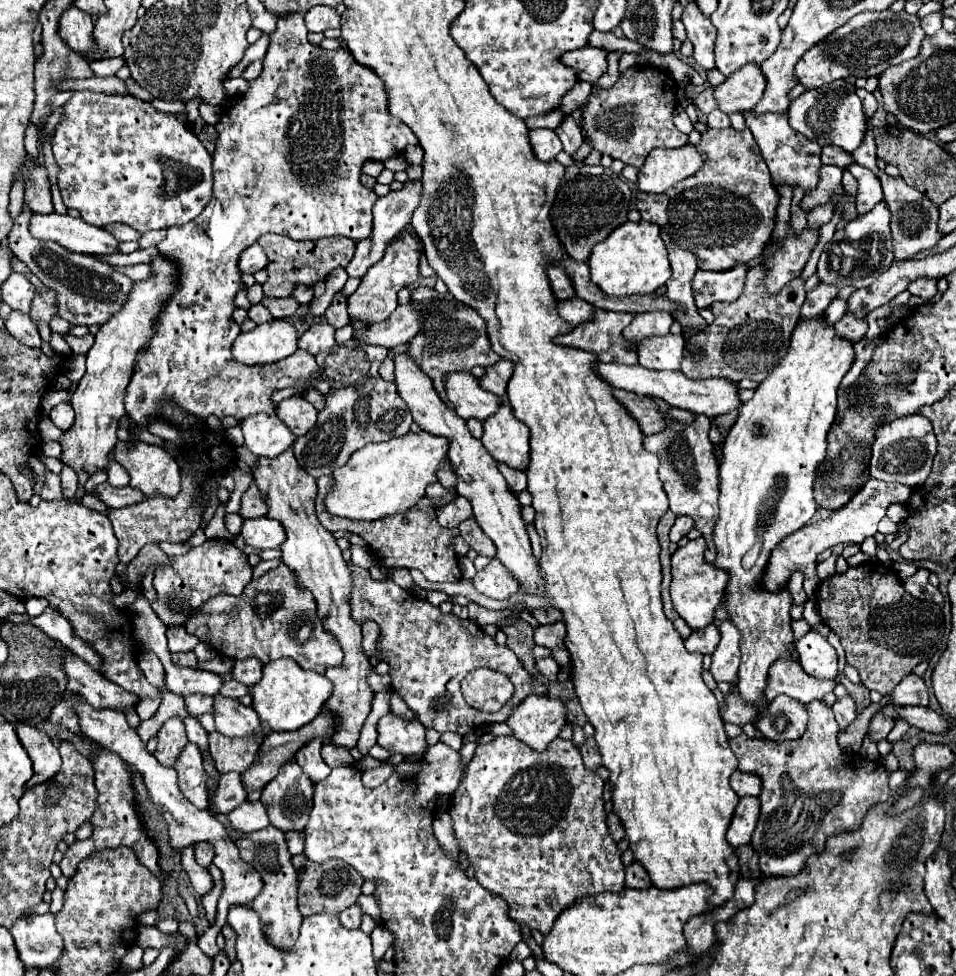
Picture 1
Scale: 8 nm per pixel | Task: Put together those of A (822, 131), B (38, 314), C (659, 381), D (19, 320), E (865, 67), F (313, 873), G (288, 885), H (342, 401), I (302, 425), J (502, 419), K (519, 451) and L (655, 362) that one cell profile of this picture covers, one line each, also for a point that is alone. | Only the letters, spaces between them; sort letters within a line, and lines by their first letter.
A
B
C
D
E
F
G
H
I
J K
L

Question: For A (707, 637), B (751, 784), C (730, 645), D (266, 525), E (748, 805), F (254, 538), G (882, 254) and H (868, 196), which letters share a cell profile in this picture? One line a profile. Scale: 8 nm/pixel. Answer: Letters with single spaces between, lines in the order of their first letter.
A
B
C
D F
E
G
H

